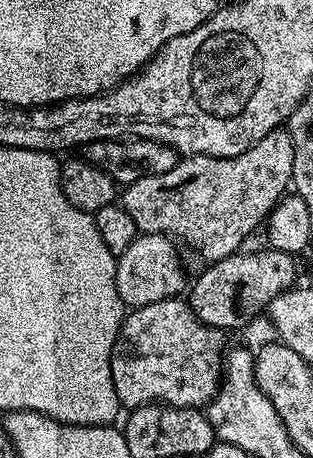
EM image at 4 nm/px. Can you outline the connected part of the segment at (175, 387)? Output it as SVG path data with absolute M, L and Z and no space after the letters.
M180 296L129 309L110 356L110 376L121 407L135 408L149 404L207 407L220 388L224 338L221 331L204 326L193 314L189 303Z

